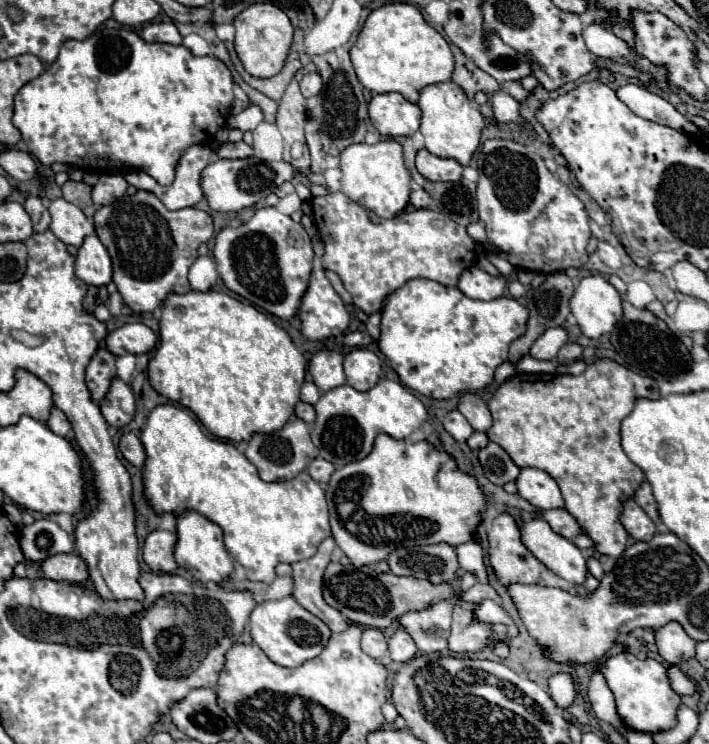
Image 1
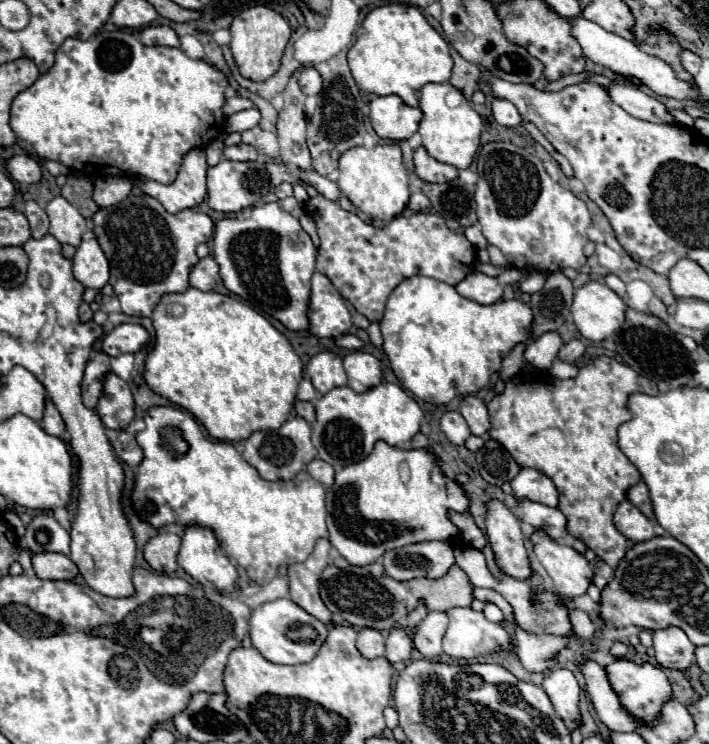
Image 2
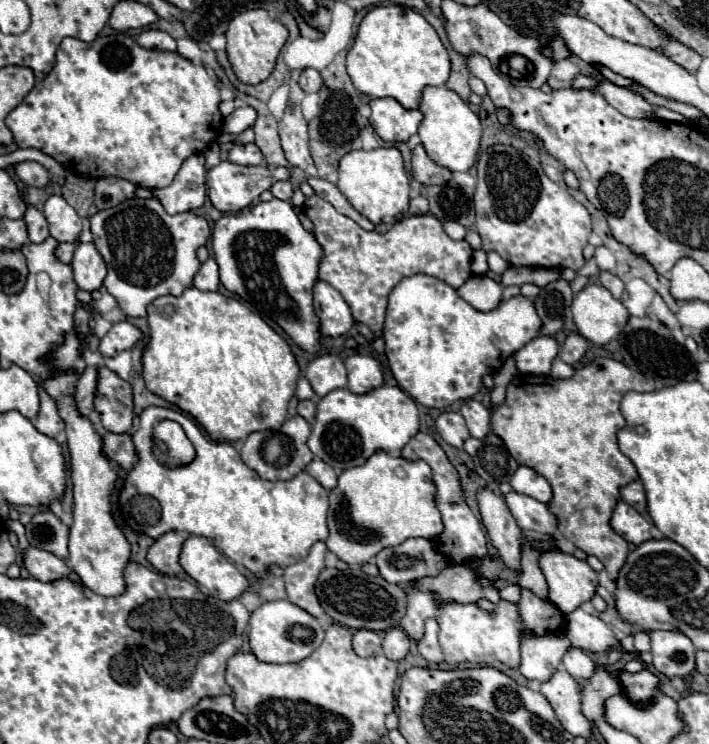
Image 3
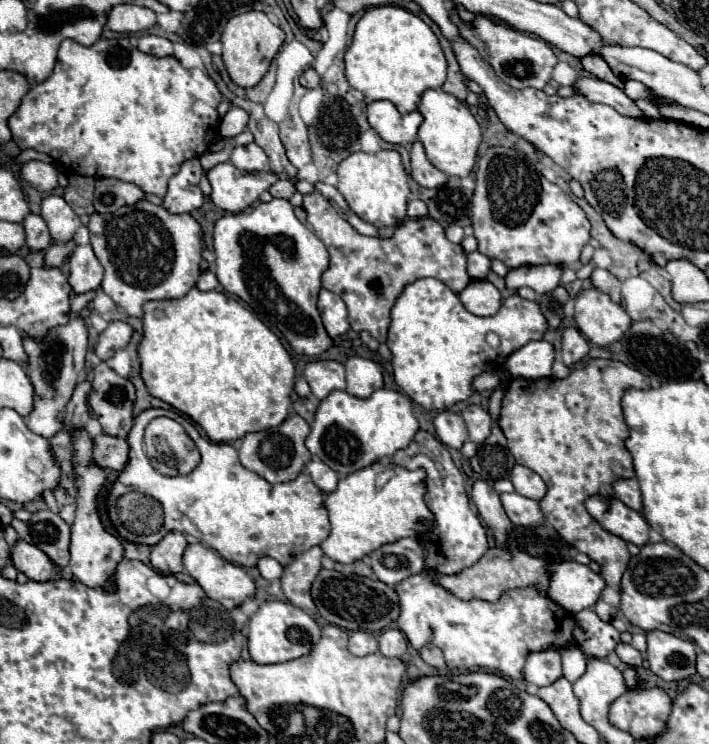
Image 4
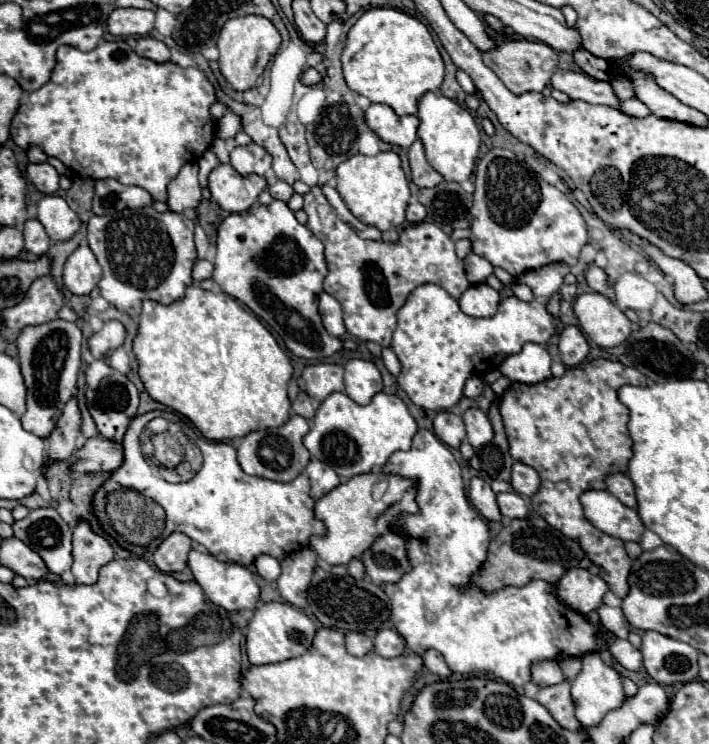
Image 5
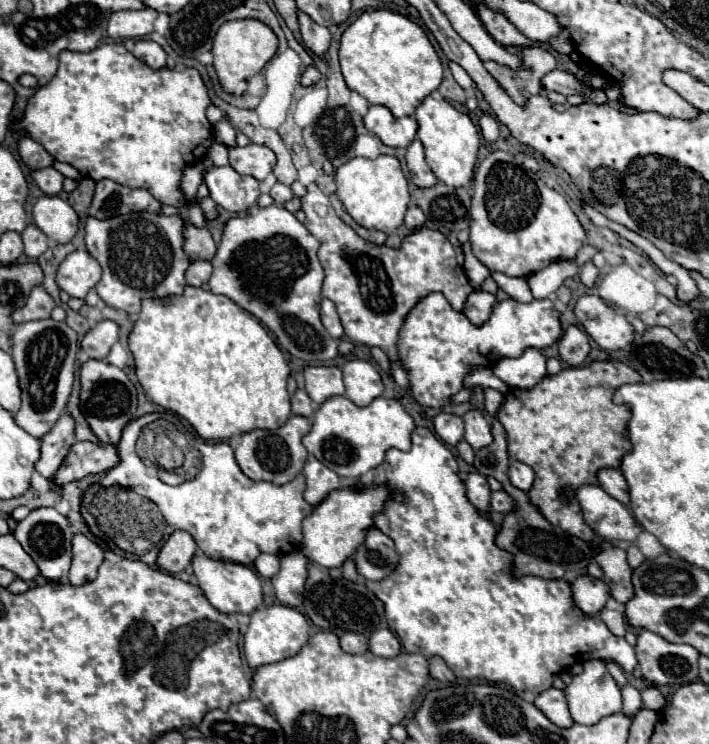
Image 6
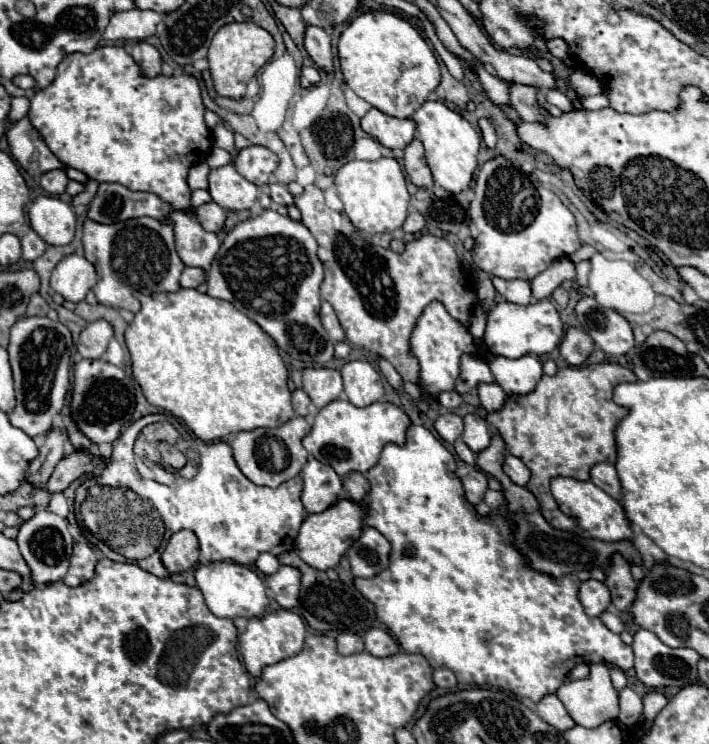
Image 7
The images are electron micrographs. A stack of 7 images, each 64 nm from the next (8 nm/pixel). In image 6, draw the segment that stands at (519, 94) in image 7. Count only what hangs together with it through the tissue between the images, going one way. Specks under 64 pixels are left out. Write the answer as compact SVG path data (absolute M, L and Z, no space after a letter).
M524 46L520 60L524 60L524 68L512 72L512 68L500 68L500 64L492 64L492 60L484 62L484 68L502 84L502 88L510 94L516 104L524 104L528 96L540 94L540 80L556 70L556 58L550 50L542 46Z

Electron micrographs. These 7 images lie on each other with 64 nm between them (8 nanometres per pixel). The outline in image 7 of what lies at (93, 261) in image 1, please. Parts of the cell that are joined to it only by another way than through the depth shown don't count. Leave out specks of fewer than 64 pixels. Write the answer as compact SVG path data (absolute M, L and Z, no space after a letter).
M70 254L54 268L50 286L70 302L82 302L86 292L96 284L98 272L82 254Z

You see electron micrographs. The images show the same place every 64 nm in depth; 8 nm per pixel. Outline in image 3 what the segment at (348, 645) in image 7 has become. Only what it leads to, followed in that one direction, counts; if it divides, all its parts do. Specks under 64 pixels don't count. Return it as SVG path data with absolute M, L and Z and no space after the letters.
M356 630L354 632L354 640L352 640L352 646L354 646L354 652L358 656L378 656L382 654L382 648L380 648L380 640L382 636L378 632L372 632L372 630Z

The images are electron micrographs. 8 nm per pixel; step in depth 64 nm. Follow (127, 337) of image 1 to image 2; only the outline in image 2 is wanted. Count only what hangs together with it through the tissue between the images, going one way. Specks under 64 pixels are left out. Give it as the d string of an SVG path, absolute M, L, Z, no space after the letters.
M120 324L102 338L102 350L108 356L138 352L150 342L150 334L140 324Z

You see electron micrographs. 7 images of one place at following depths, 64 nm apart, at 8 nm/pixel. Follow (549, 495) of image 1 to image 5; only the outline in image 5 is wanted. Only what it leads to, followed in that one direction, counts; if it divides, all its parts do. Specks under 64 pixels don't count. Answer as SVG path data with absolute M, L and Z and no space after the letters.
M516 462L512 466L512 486L518 494L526 496L526 498L532 498L538 490L540 490L540 476L534 468L522 464L522 462Z

